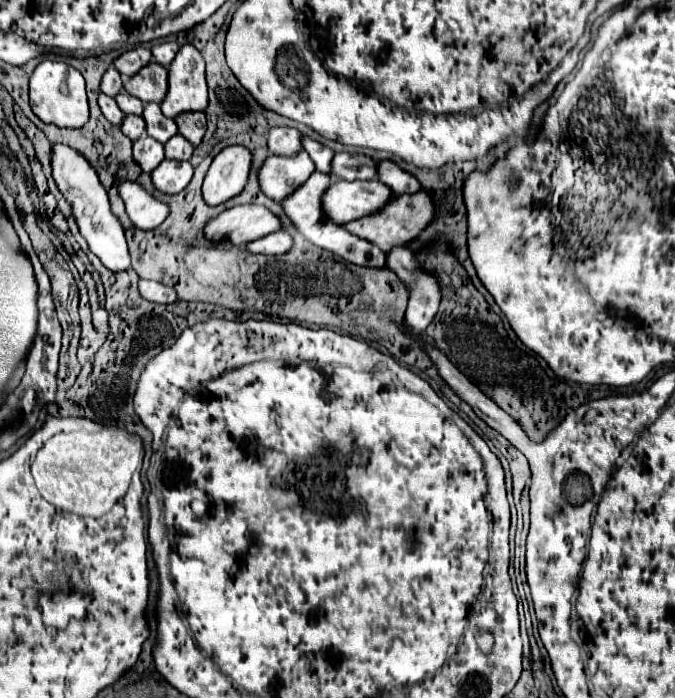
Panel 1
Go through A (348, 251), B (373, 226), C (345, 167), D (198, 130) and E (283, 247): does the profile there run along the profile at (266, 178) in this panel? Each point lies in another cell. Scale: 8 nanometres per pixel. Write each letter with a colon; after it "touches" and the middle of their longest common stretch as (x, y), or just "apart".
A: touches (298, 187)
B: apart
C: apart
D: apart
E: apart

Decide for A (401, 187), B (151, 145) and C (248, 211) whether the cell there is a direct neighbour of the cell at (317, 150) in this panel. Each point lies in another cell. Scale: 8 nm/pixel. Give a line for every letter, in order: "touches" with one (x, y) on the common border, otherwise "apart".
A: apart
B: apart
C: apart

